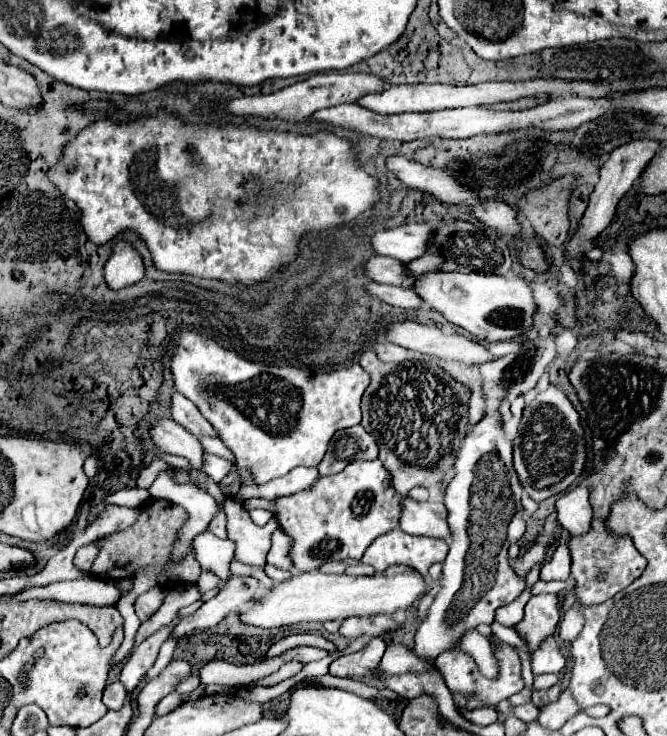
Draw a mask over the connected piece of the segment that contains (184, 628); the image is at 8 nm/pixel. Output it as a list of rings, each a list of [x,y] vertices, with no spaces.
[[[233,575],[229,581],[225,581],[225,587],[219,591],[217,597],[205,601],[193,615],[183,617],[177,627],[171,631],[171,637],[177,641],[191,631],[205,631],[221,623],[229,613],[239,611],[241,605],[249,603],[253,595],[257,595],[259,581],[253,577],[237,577]]]

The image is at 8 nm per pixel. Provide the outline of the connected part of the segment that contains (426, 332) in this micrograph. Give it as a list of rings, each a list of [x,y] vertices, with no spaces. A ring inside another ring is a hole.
[[[415,321],[393,323],[387,331],[387,337],[391,343],[397,343],[401,347],[407,347],[425,355],[433,355],[445,361],[481,365],[481,363],[497,359],[487,349],[487,345],[481,345],[463,335],[445,335],[435,325],[421,325]]]

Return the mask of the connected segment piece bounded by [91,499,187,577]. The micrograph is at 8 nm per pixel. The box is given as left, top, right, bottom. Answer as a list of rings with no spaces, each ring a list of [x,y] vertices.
[[[149,499],[143,505],[143,511],[139,515],[139,519],[135,521],[135,525],[131,525],[125,531],[107,535],[105,539],[101,539],[101,553],[97,557],[97,561],[93,563],[91,571],[93,575],[105,577],[109,575],[109,571],[113,571],[115,567],[125,567],[129,563],[135,565],[135,569],[139,567],[165,567],[169,565],[169,555],[173,549],[173,543],[177,539],[177,529],[183,525],[183,521],[187,519],[187,513],[183,507],[169,503],[165,499]]]

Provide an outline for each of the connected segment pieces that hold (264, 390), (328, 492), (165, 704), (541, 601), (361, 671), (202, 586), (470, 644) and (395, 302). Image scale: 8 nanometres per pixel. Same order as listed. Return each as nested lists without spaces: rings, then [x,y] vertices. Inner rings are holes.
[[[193,331],[179,333],[171,359],[171,373],[175,379],[175,389],[191,399],[199,411],[203,411],[203,417],[217,429],[221,441],[233,451],[237,467],[247,469],[255,483],[267,483],[275,477],[283,477],[299,465],[317,467],[335,431],[357,425],[361,421],[359,403],[363,391],[369,385],[369,375],[361,369],[359,363],[317,373],[291,365],[269,367],[245,361],[237,353],[227,351],[215,341]]]
[[[375,459],[375,461],[349,463],[341,473],[317,479],[309,491],[293,493],[287,497],[277,497],[271,501],[251,497],[251,499],[245,499],[243,505],[245,509],[265,509],[273,513],[273,519],[279,523],[283,533],[291,539],[289,557],[291,557],[293,567],[299,573],[307,573],[307,571],[319,569],[323,563],[333,561],[333,559],[361,559],[365,549],[373,543],[373,539],[377,539],[379,535],[385,535],[387,531],[399,525],[399,515],[403,511],[401,501],[403,501],[403,495],[399,495],[391,487],[389,471],[383,467],[379,459]]]
[[[201,687],[195,689],[195,691],[191,691],[191,693],[171,693],[171,695],[167,695],[167,697],[157,705],[154,718],[161,717],[161,715],[173,711],[175,707],[179,707],[179,705],[183,705],[183,703],[187,703],[187,701],[201,699],[203,695],[205,695],[205,691],[203,691]]]
[[[537,595],[525,605],[525,617],[513,629],[525,641],[527,651],[535,651],[539,643],[551,637],[561,619],[561,607],[557,595]]]
[[[371,639],[361,651],[343,655],[329,665],[329,673],[335,677],[357,677],[365,679],[379,679],[381,669],[377,661],[381,661],[385,653],[385,639]]]
[[[203,571],[201,577],[199,577],[199,581],[197,581],[197,587],[199,587],[201,595],[205,595],[207,591],[211,591],[217,585],[219,585],[219,579],[215,579],[215,575],[209,573],[209,571]]]
[[[477,629],[467,631],[465,637],[461,639],[459,647],[461,647],[463,653],[469,653],[475,659],[479,671],[485,677],[493,679],[493,677],[499,675],[499,661],[493,657],[493,651],[491,651],[491,645],[489,645],[487,637],[483,637]]]
[[[367,283],[367,291],[381,301],[393,305],[393,307],[403,307],[403,309],[419,309],[423,301],[413,289],[403,289],[403,287],[391,287],[391,285],[379,285],[379,283]]]

